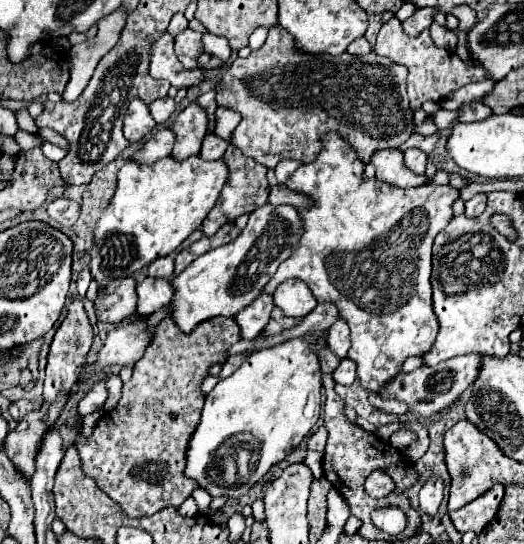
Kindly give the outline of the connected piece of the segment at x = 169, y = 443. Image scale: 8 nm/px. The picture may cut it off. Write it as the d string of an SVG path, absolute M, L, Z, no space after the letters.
M164 318L156 330L152 344L146 348L146 354L136 362L130 382L124 384L118 406L94 426L94 432L88 440L80 436L82 428L78 428L76 444L82 458L82 470L98 484L100 490L114 498L128 516L142 518L156 514L166 506L178 506L190 496L192 490L198 488L194 480L184 476L184 466L188 440L200 420L204 406L200 384L208 376L208 368L214 362L226 360L226 350L238 340L240 328L232 318L210 318L208 322L196 326L190 334L182 334L170 318Z

